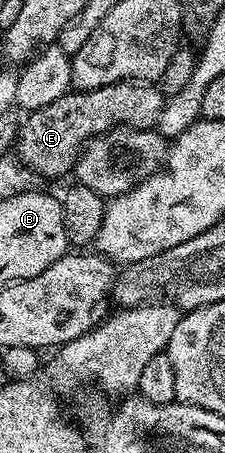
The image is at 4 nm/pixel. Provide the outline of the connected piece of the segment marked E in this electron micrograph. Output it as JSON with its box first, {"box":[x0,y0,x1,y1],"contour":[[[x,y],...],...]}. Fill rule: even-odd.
{"box":[16,81,163,180],"contour":[[[123,81],[91,91],[71,89],[64,97],[52,101],[52,105],[29,112],[26,120],[21,120],[16,140],[17,158],[43,180],[69,176],[79,153],[91,139],[114,127],[151,130],[156,126],[163,104],[161,90],[150,81]]]}

